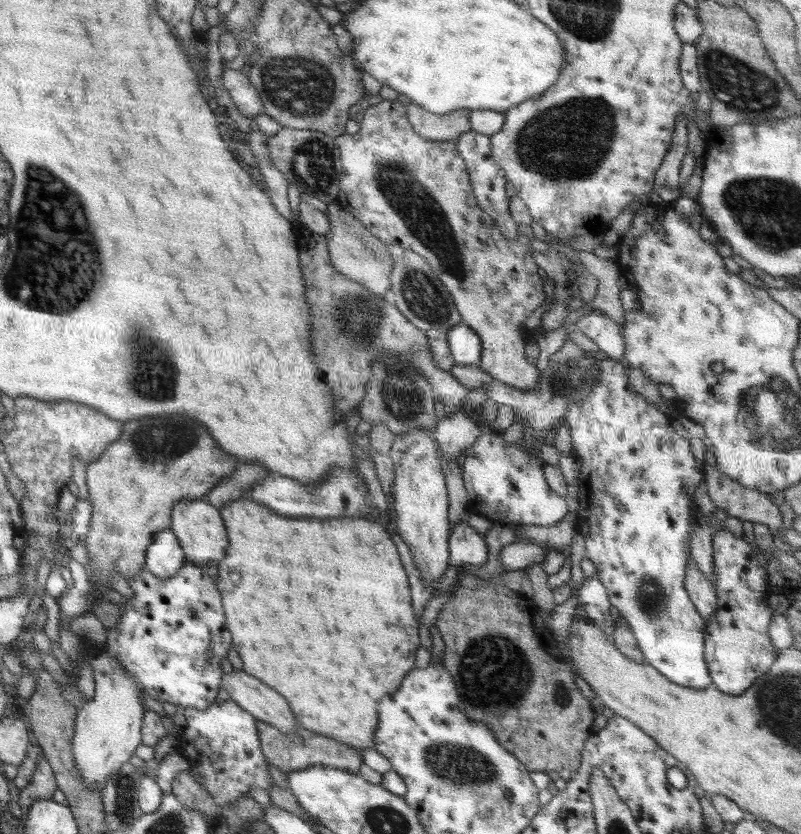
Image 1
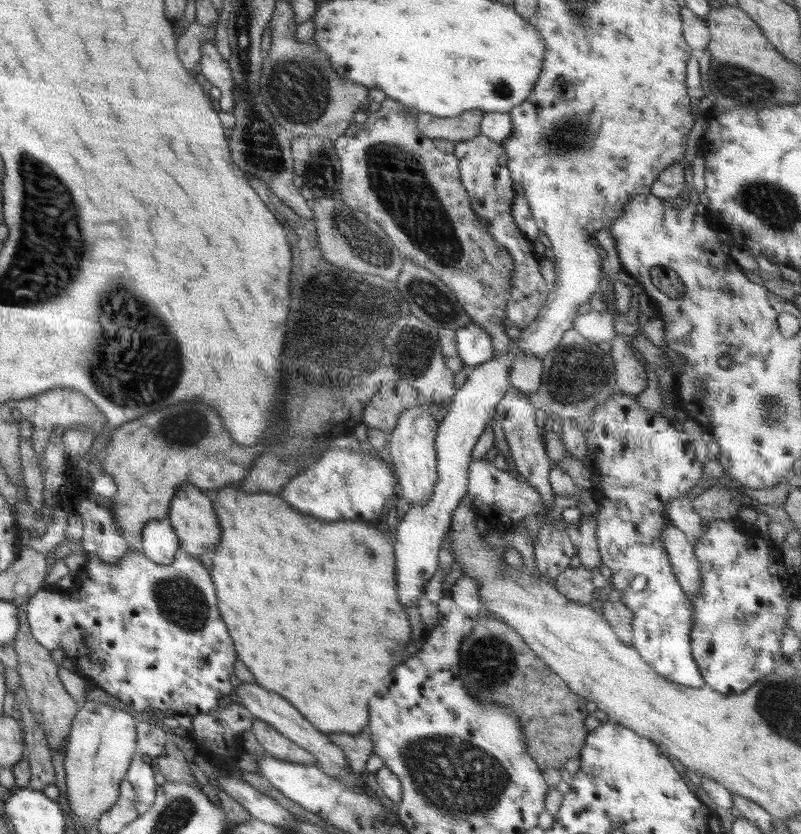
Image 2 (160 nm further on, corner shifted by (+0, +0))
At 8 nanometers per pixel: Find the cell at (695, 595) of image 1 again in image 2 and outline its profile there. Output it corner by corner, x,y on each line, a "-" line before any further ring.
668,523
668,528
662,534
662,543
668,555
668,563
682,591
688,597
698,594
701,583
700,567
689,537
675,528
672,523

